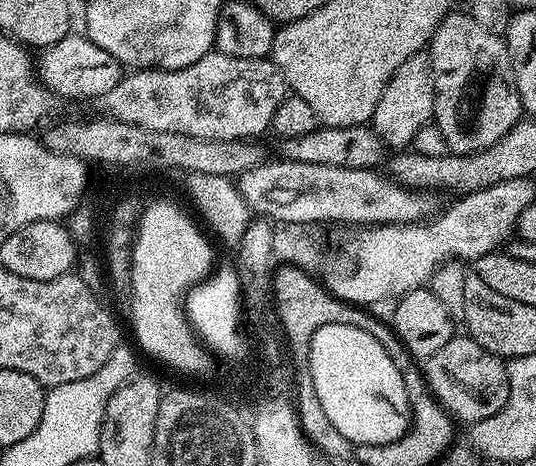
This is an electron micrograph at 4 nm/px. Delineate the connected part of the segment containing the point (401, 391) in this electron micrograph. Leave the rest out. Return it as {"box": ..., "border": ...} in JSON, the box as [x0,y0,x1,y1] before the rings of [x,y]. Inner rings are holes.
{"box":[307,324,413,447],"border":[[[332,324],[319,327],[309,344],[307,360],[307,375],[315,387],[315,395],[319,395],[319,407],[323,407],[327,419],[335,423],[338,431],[347,435],[347,439],[351,439],[354,447],[395,443],[408,433],[413,412],[407,387],[403,383],[399,367],[395,367],[395,359],[387,355],[387,350],[379,344],[379,339],[367,335],[367,331],[360,330],[359,327]]]}

